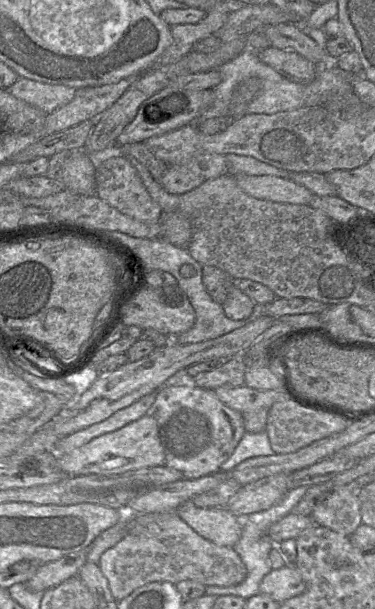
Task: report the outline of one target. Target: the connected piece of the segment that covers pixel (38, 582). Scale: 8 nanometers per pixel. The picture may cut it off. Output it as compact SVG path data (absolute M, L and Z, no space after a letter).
M88 547L50 563L41 564L36 573L25 582L30 591L45 591L75 576L87 562Z

